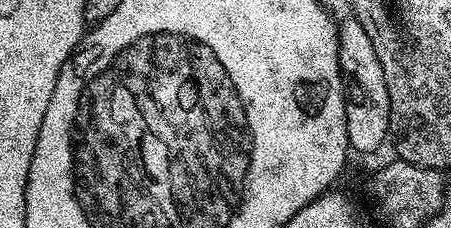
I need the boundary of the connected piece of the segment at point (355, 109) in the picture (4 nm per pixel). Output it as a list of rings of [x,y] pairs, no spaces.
[[[344,19],[339,22],[338,59],[340,60],[340,76],[344,79],[344,106],[346,107],[346,135],[348,148],[360,153],[372,153],[390,134],[390,95],[386,95],[386,79],[382,79],[382,65],[378,63],[378,55],[374,55],[374,47],[370,44],[370,37],[362,31],[362,23],[355,19]]]

